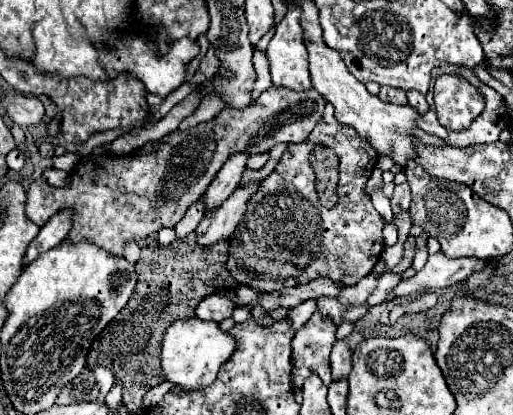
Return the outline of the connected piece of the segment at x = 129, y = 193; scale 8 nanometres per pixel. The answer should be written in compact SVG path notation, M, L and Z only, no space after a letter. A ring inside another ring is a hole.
M271 86L265 90L257 102L249 104L243 110L235 110L231 106L225 106L215 120L203 122L195 128L187 130L175 130L169 136L161 140L161 146L155 154L127 154L127 156L91 156L87 160L81 160L73 172L71 182L63 188L53 188L45 180L35 180L27 190L27 218L35 224L43 226L57 210L61 208L73 208L73 230L67 238L73 242L87 238L93 244L101 246L103 250L121 256L123 246L127 240L143 240L147 236L155 236L163 226L175 226L187 212L187 208L199 200L199 196L205 194L207 186L219 172L219 168L225 164L229 154L233 152L249 152L249 154L263 154L269 152L277 142L303 142L309 132L315 128L319 118L323 116L327 100L315 92L315 88L309 88L307 92L291 92L289 88L275 88Z

